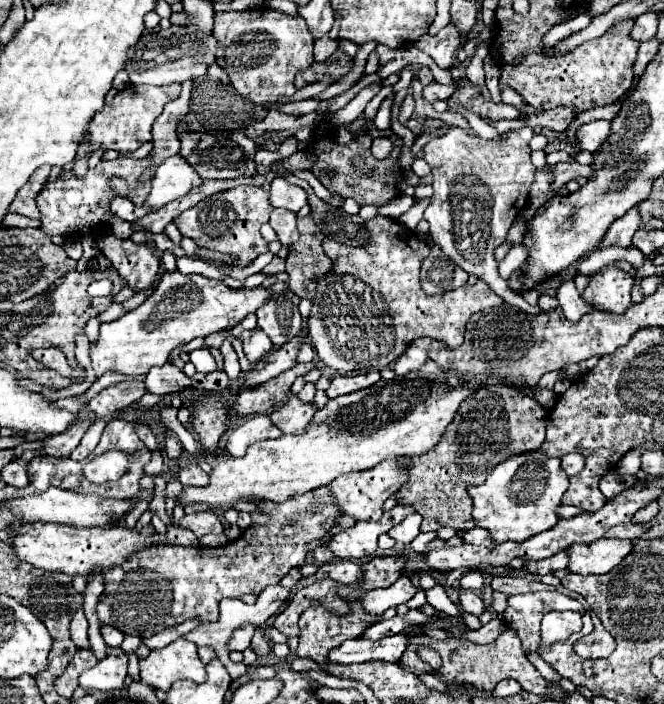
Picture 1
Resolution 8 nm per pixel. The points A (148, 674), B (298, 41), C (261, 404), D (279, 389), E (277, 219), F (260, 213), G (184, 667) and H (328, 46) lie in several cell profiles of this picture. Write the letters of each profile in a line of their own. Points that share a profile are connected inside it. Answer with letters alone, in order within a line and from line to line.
A G
B
C D
E
F
H

